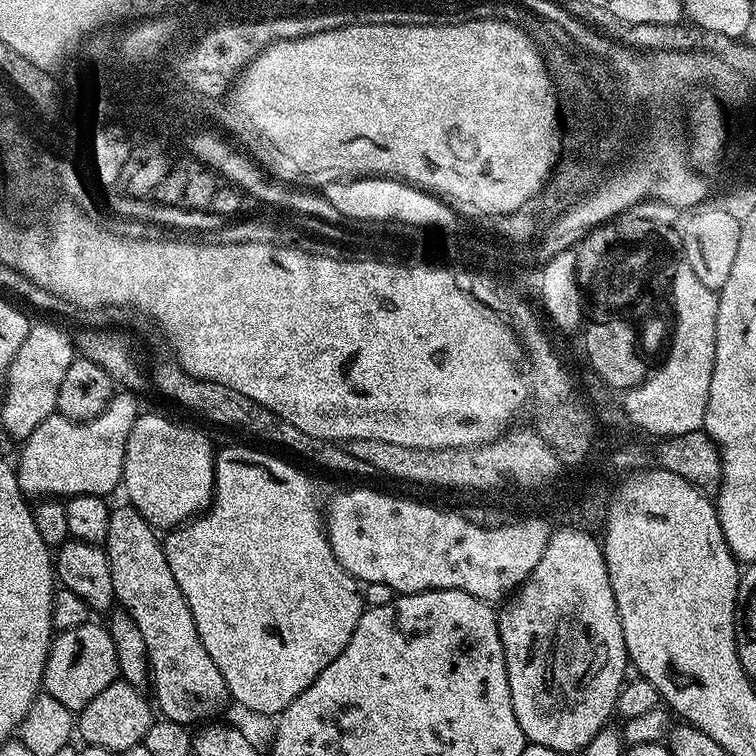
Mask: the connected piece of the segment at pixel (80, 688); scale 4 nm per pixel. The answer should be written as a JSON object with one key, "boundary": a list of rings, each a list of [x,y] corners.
{"boundary":[[[89,622],[53,635],[52,644],[48,647],[42,688],[47,696],[57,699],[73,714],[78,714],[97,694],[102,694],[106,686],[115,682],[119,674],[114,638],[110,638],[103,623]]]}

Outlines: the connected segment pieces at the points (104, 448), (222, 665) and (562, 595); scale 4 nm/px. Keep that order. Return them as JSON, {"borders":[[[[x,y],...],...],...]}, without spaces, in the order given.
{"borders":[[[[120,390],[113,395],[108,404],[98,414],[89,420],[71,420],[59,414],[46,418],[22,442],[24,448],[20,452],[20,461],[15,461],[18,486],[29,498],[67,498],[78,494],[94,494],[105,498],[111,497],[111,492],[121,487],[124,479],[124,459],[126,458],[126,442],[130,438],[130,430],[137,416],[141,415],[142,407],[135,400],[131,391]]],[[[224,448],[215,453],[216,488],[212,492],[210,507],[203,514],[191,519],[187,524],[171,529],[163,537],[166,563],[170,565],[170,574],[174,574],[174,582],[184,591],[186,602],[190,606],[190,614],[194,618],[194,626],[198,630],[198,638],[202,638],[202,646],[206,646],[206,654],[214,658],[214,666],[222,670],[222,678],[226,678],[228,695],[244,708],[252,712],[261,712],[264,716],[275,717],[284,711],[342,650],[346,650],[346,642],[350,642],[350,634],[354,634],[354,626],[358,626],[358,618],[366,607],[361,585],[334,558],[334,550],[328,541],[326,520],[316,509],[320,496],[316,493],[316,484],[304,472],[299,472],[292,464],[271,456],[268,452],[259,452],[256,448]]],[[[557,527],[548,537],[546,550],[542,550],[542,558],[538,558],[538,566],[528,575],[528,579],[516,589],[514,595],[499,609],[500,637],[502,650],[506,658],[506,674],[510,678],[510,698],[514,702],[514,718],[518,718],[518,726],[522,726],[522,734],[528,744],[550,746],[550,750],[558,750],[561,754],[579,753],[609,723],[608,720],[616,712],[616,699],[620,689],[626,683],[624,671],[629,671],[628,651],[622,634],[622,622],[618,618],[618,606],[614,602],[614,590],[610,590],[610,574],[606,574],[606,562],[601,541],[591,532],[581,528]]]]}

